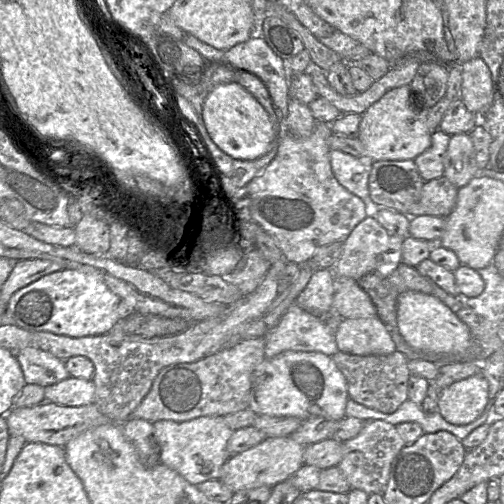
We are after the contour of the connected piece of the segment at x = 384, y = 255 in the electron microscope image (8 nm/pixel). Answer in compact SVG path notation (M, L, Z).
M368 215L344 241L342 254L334 266L335 277L347 277L357 281L371 272L381 276L390 275L402 262L403 240L404 238L390 234L374 215Z

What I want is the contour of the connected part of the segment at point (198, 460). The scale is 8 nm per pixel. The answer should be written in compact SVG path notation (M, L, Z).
M203 416L185 422L160 420L154 422L153 427L162 464L194 486L220 478L221 469L230 457L227 442L234 432L226 424L225 417Z

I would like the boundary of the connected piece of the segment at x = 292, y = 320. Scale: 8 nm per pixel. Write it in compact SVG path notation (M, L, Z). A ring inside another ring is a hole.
M297 304L291 305L277 326L264 337L265 358L273 358L285 351L321 352L332 357L339 349L334 330L324 320L327 317L311 314Z

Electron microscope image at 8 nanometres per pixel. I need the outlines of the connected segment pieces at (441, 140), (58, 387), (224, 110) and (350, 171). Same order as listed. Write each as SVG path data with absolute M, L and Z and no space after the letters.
M437 129L431 134L431 144L418 155L414 162L423 180L440 178L444 173L444 158L448 148L450 135Z
M69 377L44 387L46 401L69 407L94 403L95 385L92 380Z
M226 82L215 86L204 101L202 116L213 142L219 149L234 159L256 160L266 155L277 142L277 128L269 114L256 98L247 91L247 87L238 82Z
M330 150L330 164L337 181L349 192L370 204L369 158L356 158L339 150Z

